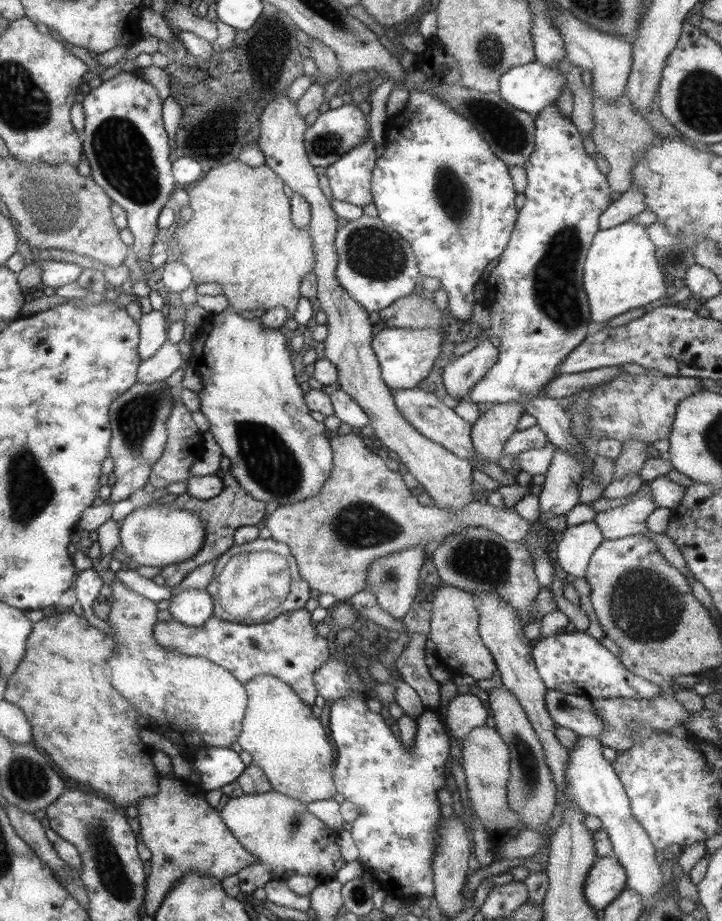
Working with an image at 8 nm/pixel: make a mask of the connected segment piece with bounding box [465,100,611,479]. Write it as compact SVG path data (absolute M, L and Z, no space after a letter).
M555 100L539 110L534 116L534 148L533 153L525 161L524 169L527 184L523 192L524 203L518 211L513 230L507 246L488 268L488 279L485 280L483 303L489 312L489 328L483 332L488 344L497 349L497 360L473 385L465 397L465 401L476 404L495 404L519 401L525 413L535 417L537 426L547 436L547 440L559 450L569 454L579 454L583 458L581 479L591 479L593 459L588 452L583 455L579 443L571 437L571 421L555 398L545 398L543 387L557 375L559 363L565 359L592 330L587 296L583 291L582 274L584 260L598 231L598 218L609 206L611 188L607 186L594 160L585 154L580 134L571 118L565 118L557 112Z

